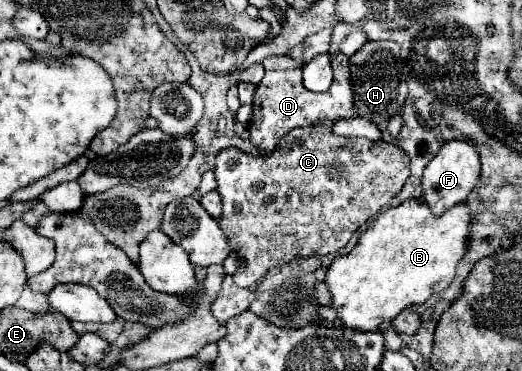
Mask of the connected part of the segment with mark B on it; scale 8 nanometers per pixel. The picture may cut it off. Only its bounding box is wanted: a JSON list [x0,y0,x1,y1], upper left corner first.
[325,199,471,331]

